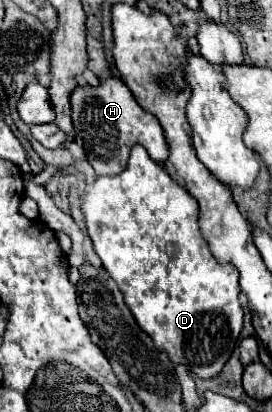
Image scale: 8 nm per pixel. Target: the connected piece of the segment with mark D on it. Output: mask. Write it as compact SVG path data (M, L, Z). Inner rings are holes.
M135 145L127 169L121 175L97 177L85 187L81 209L95 253L111 279L119 285L125 305L131 309L137 325L153 339L159 351L165 351L171 357L173 363L187 365L191 373L203 379L217 377L235 349L243 325L243 309L237 299L239 285L235 269L231 269L231 265L219 265L207 249L207 241L201 237L197 225L199 205L195 197L177 185L141 145Z

